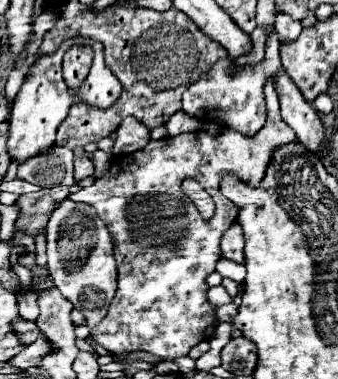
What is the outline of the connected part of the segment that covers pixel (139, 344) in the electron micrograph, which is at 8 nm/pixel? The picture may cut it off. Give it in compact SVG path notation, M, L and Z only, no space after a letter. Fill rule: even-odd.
M269 78L265 84L265 100L267 100L267 122L253 138L237 134L235 130L223 130L219 136L211 136L203 130L197 130L179 134L175 138L151 140L143 150L119 156L107 170L107 174L97 178L93 186L83 188L69 196L71 200L91 204L97 210L97 216L105 222L115 244L115 260L119 268L117 292L109 306L107 316L91 332L95 342L107 348L115 358L121 358L123 354L133 350L145 350L163 360L175 360L179 356L187 356L187 352L201 340L211 338L215 326L219 324L219 318L217 308L211 306L211 302L207 300L209 286L205 278L211 272L215 272L217 260L221 258L219 242L227 232L227 228L237 218L235 204L223 198L219 192L219 180L225 172L235 172L235 175L247 184L251 186L259 184L271 160L271 152L285 142L297 140L293 130L279 116L279 98L273 78ZM185 178L215 180L215 186L207 188L207 192L213 196L215 202L215 214L211 220L203 220L199 210L195 210L195 204L183 194L181 184Z

